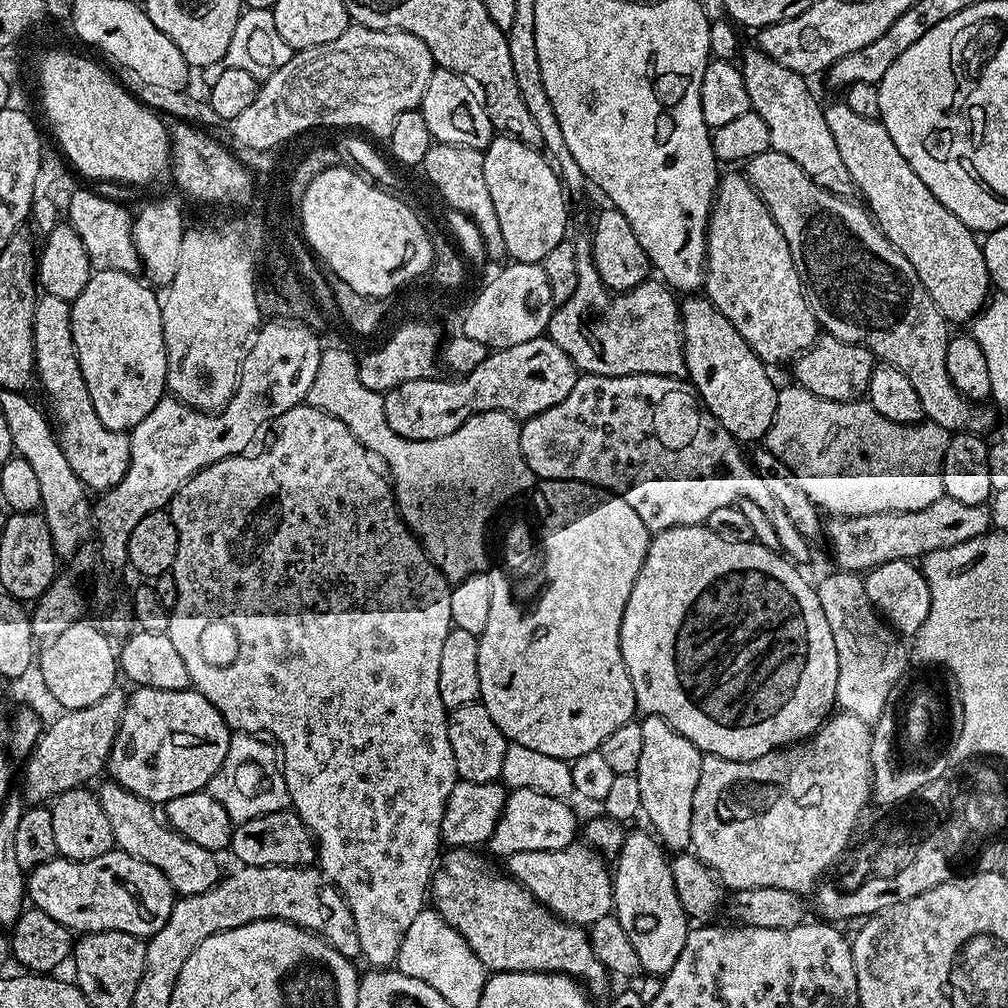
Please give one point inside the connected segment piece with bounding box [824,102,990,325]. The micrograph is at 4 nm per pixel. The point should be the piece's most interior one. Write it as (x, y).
(950, 263)

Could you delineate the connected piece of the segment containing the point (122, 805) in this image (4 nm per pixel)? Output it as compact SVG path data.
M107 783L98 788L98 795L102 810L106 810L106 818L110 818L112 839L119 851L134 858L142 858L142 862L150 862L150 866L162 870L180 896L205 893L220 882L222 871L220 872L218 864L219 857L215 853L182 838L168 827L149 800L138 798L138 794L126 790L121 784Z

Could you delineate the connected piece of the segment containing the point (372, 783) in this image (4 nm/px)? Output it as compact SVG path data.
M305 402L294 406L290 410L286 410L286 414L276 417L270 425L270 431L272 431L272 437L269 438L268 445L257 456L241 454L206 466L201 472L194 474L194 478L190 478L180 487L178 494L174 494L172 503L168 505L166 510L172 515L174 530L178 530L178 554L174 554L174 566L170 573L178 586L178 598L168 614L167 634L170 642L174 642L182 662L186 662L186 670L190 670L192 688L203 694L216 707L218 714L222 714L222 718L228 723L229 729L238 732L263 734L278 745L278 752L282 757L284 781L288 787L291 811L295 812L298 818L302 818L302 822L308 827L309 832L312 833L318 857L318 867L323 872L324 879L343 894L344 900L350 906L355 947L358 952L361 952L372 963L369 965L373 969L388 970L397 963L399 947L402 946L403 936L410 929L411 922L418 916L420 911L426 908L426 901L430 896L429 888L432 882L432 874L438 867L438 857L442 852L442 841L440 839L442 814L446 810L446 802L450 798L450 790L454 790L458 779L456 767L454 766L454 750L450 750L450 738L448 737L448 712L442 702L442 694L438 694L438 666L442 659L442 646L446 642L446 634L453 628L452 619L450 618L450 594L452 589L450 582L441 574L440 569L436 567L433 560L429 558L425 545L418 539L417 533L409 527L404 517L400 515L400 509L396 506L396 497L389 477L383 471L380 473L372 465L374 460L368 449L364 447L361 440L350 432L342 421Z

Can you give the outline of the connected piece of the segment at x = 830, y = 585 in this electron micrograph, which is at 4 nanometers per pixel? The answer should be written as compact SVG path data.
M832 570L829 576L824 576L820 580L820 584L815 585L816 593L818 594L818 602L822 602L822 614L826 614L826 622L830 625L830 634L834 634L834 650L838 650L838 690L836 691L836 704L839 711L849 712L854 714L854 718L862 718L862 722L866 722L869 726L876 723L878 718L882 718L882 714L886 710L886 702L890 698L890 694L894 690L894 686L898 682L898 678L904 675L909 667L908 656L910 660L910 652L904 649L905 641L885 621L882 619L879 612L872 607L870 598L866 594L866 586L864 585L864 576L854 573L845 572L843 570Z

